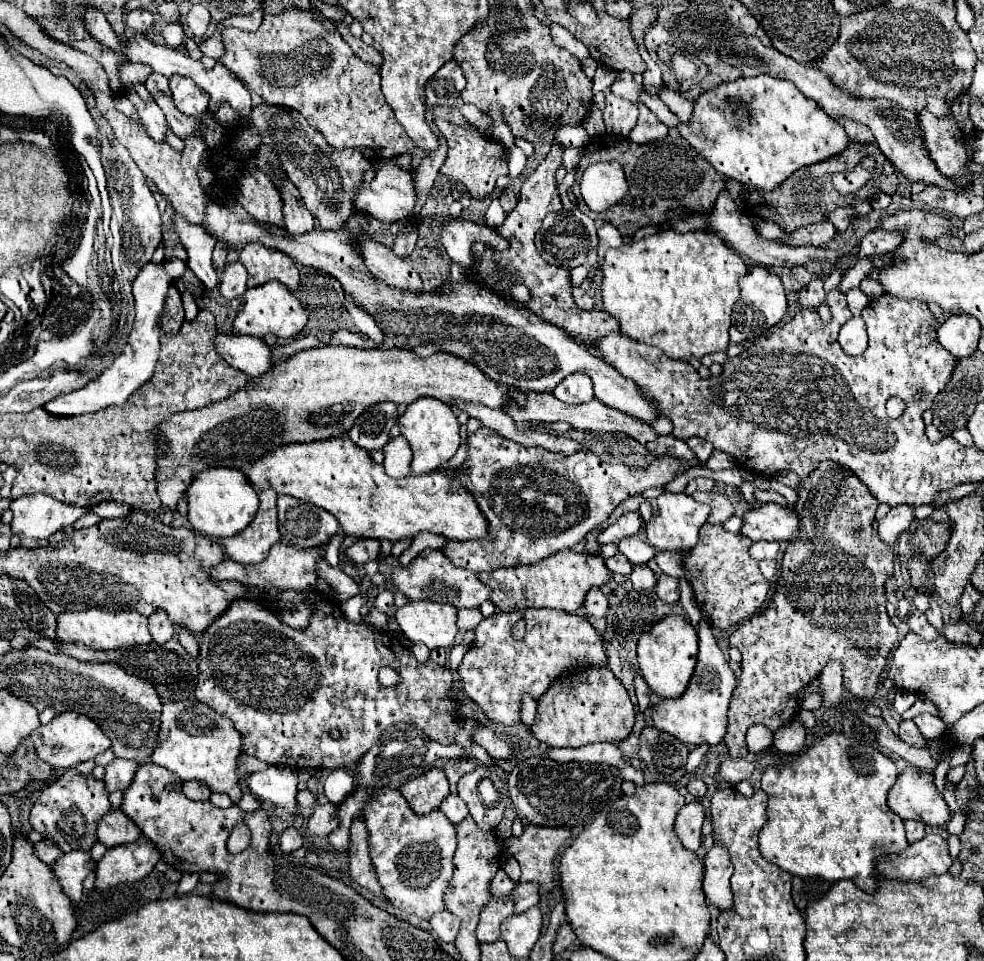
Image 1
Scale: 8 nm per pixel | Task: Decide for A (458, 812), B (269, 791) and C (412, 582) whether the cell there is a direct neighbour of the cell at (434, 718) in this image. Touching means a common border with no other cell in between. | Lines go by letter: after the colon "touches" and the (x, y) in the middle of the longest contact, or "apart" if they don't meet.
A: apart
B: touches (283, 764)
C: apart

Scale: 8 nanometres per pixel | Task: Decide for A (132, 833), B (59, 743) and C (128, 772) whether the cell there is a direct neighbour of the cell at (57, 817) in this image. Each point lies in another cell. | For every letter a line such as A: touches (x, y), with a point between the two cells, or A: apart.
A: touches (99, 822)
B: touches (66, 769)
C: touches (105, 786)

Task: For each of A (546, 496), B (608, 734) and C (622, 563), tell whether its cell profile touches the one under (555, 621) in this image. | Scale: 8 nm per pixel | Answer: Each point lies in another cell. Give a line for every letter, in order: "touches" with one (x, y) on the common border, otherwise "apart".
A: apart
B: touches (568, 675)
C: apart

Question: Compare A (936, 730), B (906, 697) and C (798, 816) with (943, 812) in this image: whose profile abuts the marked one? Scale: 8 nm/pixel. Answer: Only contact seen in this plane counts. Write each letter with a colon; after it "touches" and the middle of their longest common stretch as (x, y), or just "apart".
A: apart
B: apart
C: touches (887, 801)

